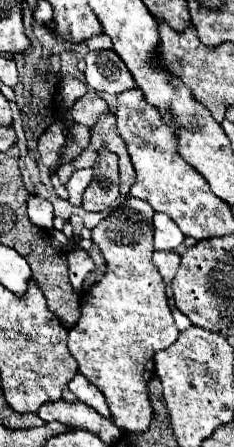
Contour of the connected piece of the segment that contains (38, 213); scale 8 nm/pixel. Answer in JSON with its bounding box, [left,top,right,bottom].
[26,194,54,230]

